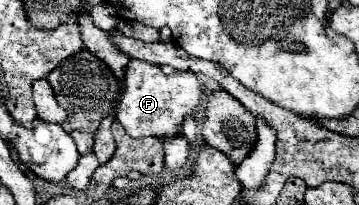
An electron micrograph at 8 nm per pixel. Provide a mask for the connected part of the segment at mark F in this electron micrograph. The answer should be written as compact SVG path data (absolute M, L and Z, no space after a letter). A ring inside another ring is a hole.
M130 59L116 119L132 137L176 137L182 134L184 115L196 113L204 93L202 81L194 73L164 75L154 63Z

